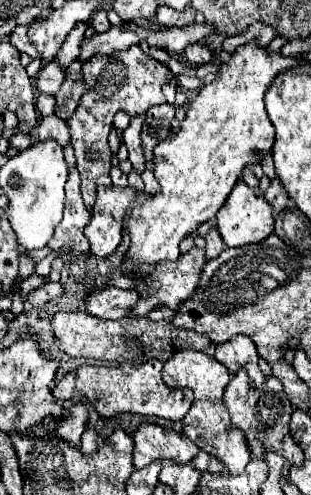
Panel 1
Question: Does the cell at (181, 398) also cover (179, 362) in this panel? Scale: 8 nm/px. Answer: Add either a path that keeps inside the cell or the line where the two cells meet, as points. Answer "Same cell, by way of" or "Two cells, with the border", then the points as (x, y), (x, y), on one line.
Two cells, with the border (163, 364), (161, 370), (162, 377), (168, 387), (171, 387), (173, 390), (189, 387), (192, 388), (194, 394), (192, 406), (181, 421)

